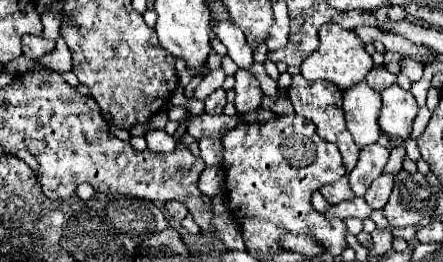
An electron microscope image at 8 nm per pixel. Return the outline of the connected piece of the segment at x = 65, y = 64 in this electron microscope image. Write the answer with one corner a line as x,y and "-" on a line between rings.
62,35
56,39
56,47
54,47
54,51
48,53
48,55
44,55
44,57
40,57
38,63
44,65
44,67
48,67
48,69
52,69
52,71
58,71
58,73
62,73
62,71
70,71
70,69
72,69
70,49
68,49
68,45
66,45
66,41
64,41

